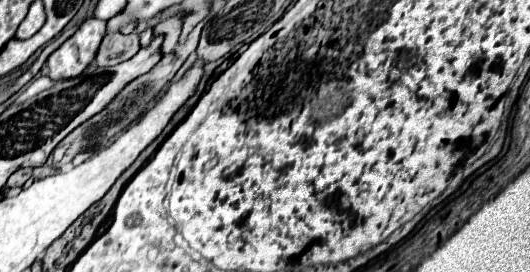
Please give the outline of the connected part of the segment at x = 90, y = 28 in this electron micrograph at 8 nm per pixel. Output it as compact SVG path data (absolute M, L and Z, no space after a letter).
M87 18L79 26L79 30L67 40L67 44L57 48L49 56L47 70L51 74L51 80L65 80L81 74L83 68L93 62L97 48L107 32L105 28L107 24L103 20Z

